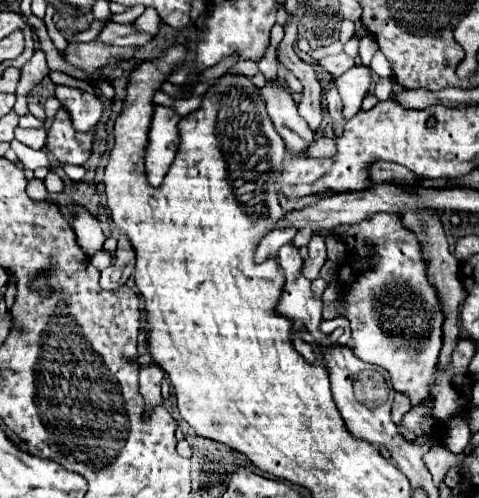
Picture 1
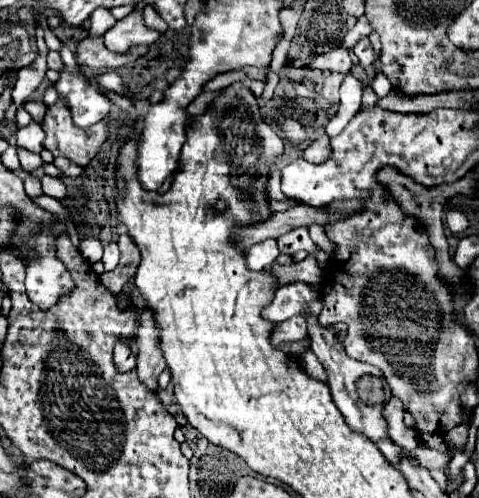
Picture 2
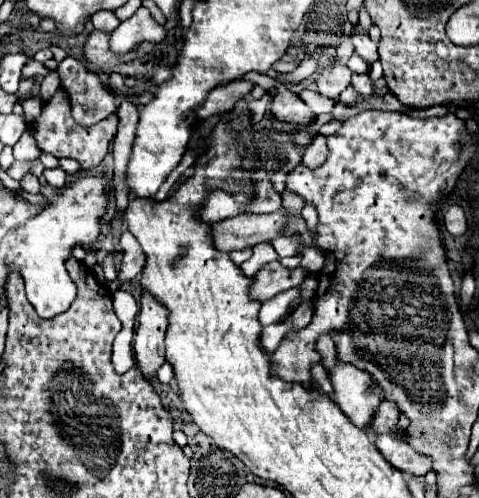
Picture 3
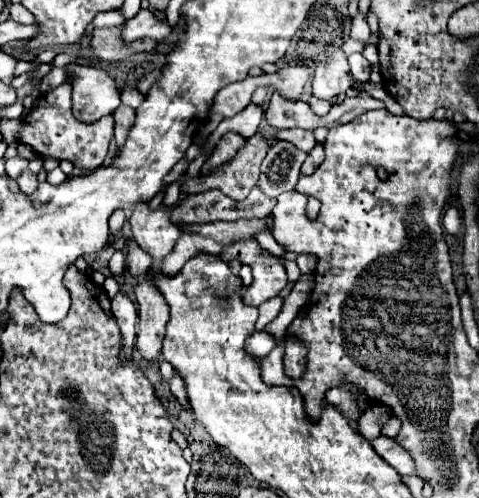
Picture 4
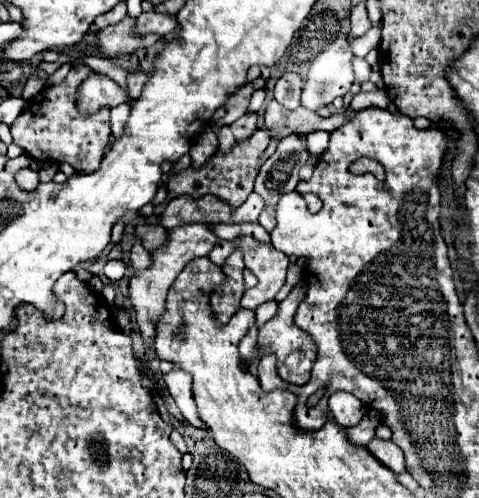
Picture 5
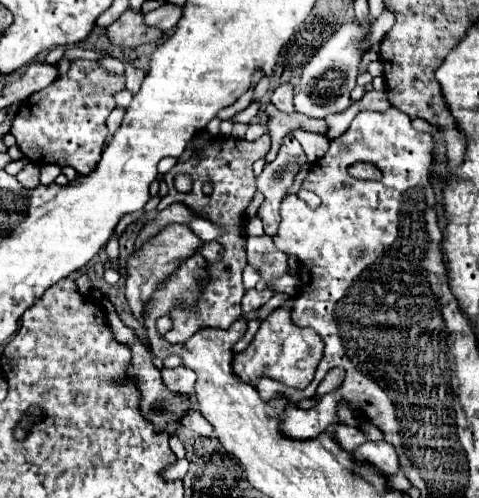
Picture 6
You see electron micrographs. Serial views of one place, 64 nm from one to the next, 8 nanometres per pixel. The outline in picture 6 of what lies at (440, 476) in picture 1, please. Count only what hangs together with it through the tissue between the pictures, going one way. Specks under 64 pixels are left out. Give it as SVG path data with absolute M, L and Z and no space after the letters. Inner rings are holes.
M386 440L380 442L364 442L360 448L354 450L356 460L370 462L376 470L390 476L400 470L400 460L396 454L396 448L392 444L386 444Z

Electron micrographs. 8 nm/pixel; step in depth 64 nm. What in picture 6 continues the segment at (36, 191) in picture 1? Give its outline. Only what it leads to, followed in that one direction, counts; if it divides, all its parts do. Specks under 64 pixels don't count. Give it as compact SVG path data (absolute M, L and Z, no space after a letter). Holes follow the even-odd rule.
M30 162L24 170L20 170L20 172L16 174L16 178L18 178L18 182L24 184L26 188L36 188L36 186L40 184L40 170L38 170L36 164Z

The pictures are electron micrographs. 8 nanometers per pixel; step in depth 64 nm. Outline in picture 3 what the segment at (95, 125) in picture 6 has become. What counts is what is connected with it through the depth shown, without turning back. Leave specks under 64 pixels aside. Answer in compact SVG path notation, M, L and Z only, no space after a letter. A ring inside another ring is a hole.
M58 90L56 96L50 102L44 104L42 116L34 122L38 148L44 150L44 152L50 152L56 158L74 158L74 160L78 160L82 170L90 170L90 168L98 166L104 160L106 150L108 150L108 142L116 134L116 126L118 126L116 116L108 116L96 126L80 126L80 124L76 124L72 114L70 114L68 96L64 96L62 90Z

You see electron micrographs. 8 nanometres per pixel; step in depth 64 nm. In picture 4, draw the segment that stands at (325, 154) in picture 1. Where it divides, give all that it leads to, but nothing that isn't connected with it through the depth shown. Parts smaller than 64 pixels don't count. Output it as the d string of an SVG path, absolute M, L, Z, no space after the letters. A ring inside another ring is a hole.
M316 144L310 152L308 152L308 158L304 160L302 164L302 172L304 174L312 174L324 160L324 144Z

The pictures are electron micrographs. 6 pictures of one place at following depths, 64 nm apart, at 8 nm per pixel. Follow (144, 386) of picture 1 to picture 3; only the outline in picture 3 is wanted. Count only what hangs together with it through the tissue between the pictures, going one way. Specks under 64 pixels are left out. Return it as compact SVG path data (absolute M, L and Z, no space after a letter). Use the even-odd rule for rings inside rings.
M142 294L142 306L138 314L138 328L134 332L134 354L138 370L150 380L166 362L164 358L164 332L166 332L166 308Z

